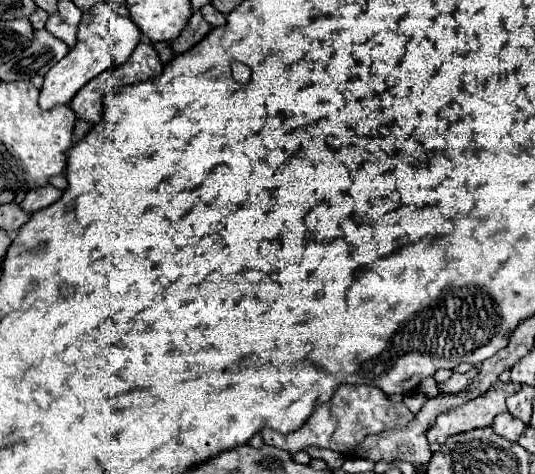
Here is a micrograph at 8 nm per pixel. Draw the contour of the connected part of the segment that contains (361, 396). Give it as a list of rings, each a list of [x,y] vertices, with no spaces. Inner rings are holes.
[[[341,384],[337,392],[331,396],[329,402],[315,406],[309,420],[303,424],[303,428],[281,434],[271,428],[263,428],[259,434],[265,440],[265,444],[287,450],[291,454],[307,448],[307,446],[319,446],[319,448],[331,448],[343,456],[353,456],[353,450],[361,440],[369,434],[381,434],[389,428],[407,426],[415,416],[409,412],[405,404],[391,402],[385,392],[373,386],[355,386],[355,384]]]

